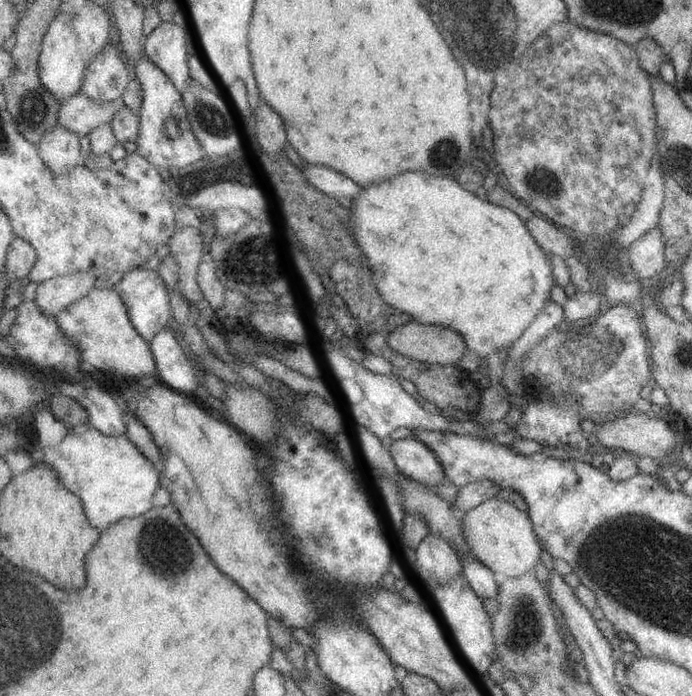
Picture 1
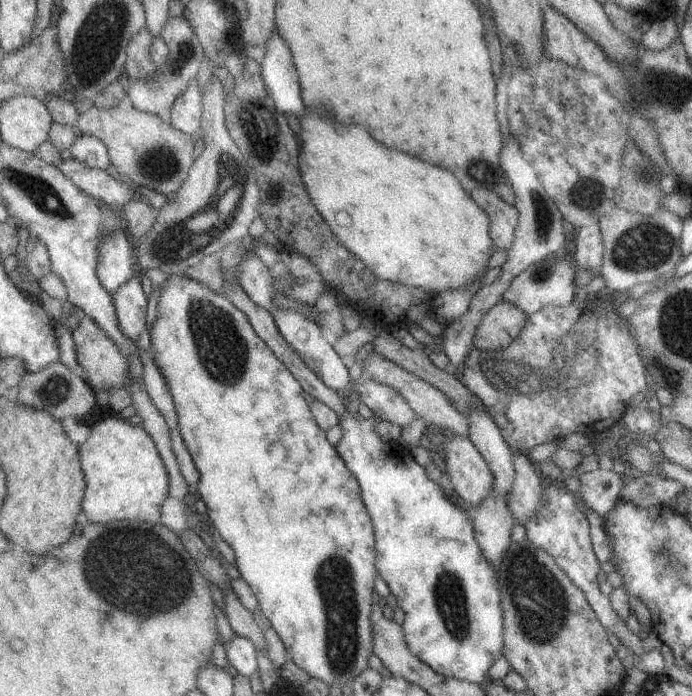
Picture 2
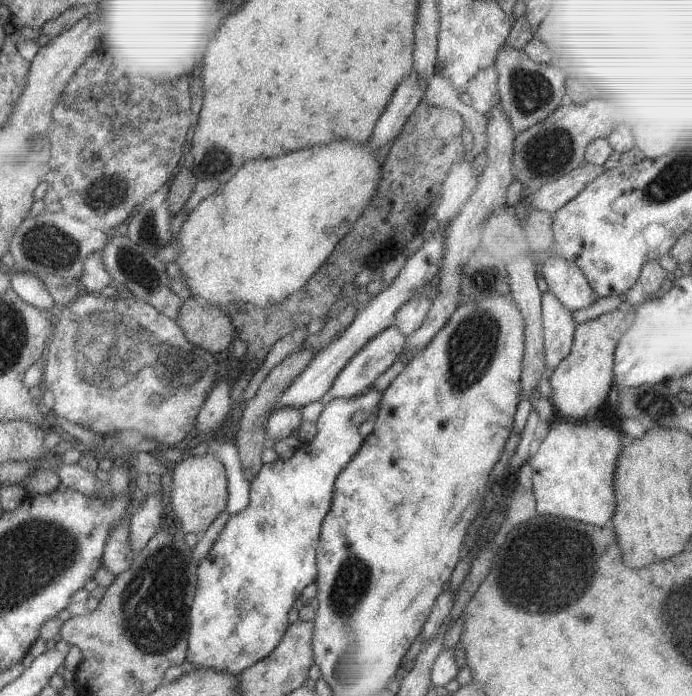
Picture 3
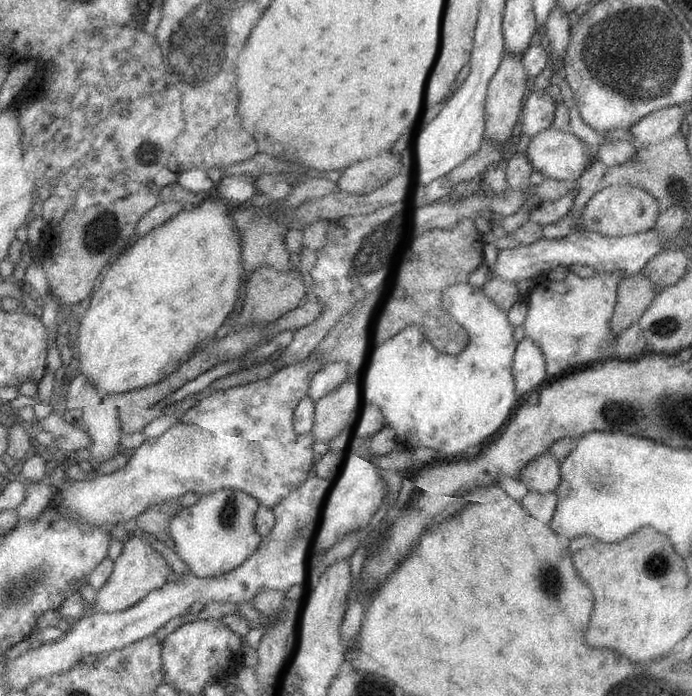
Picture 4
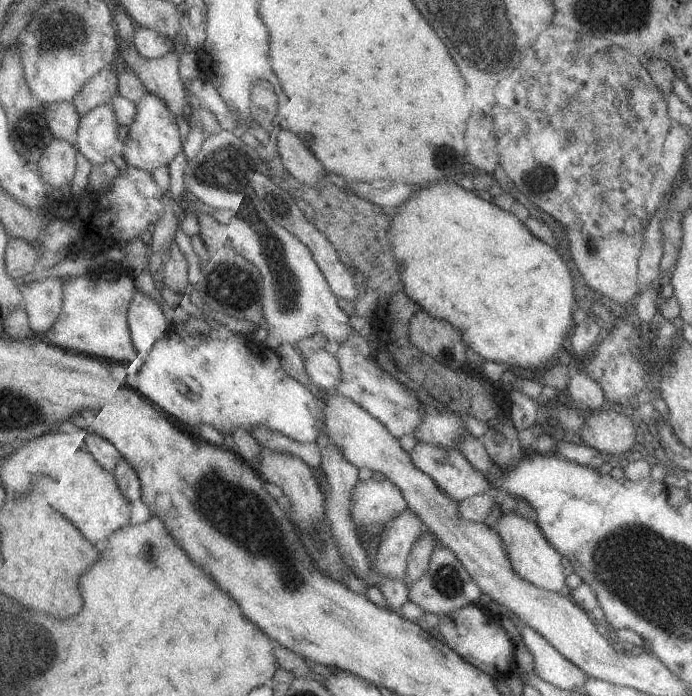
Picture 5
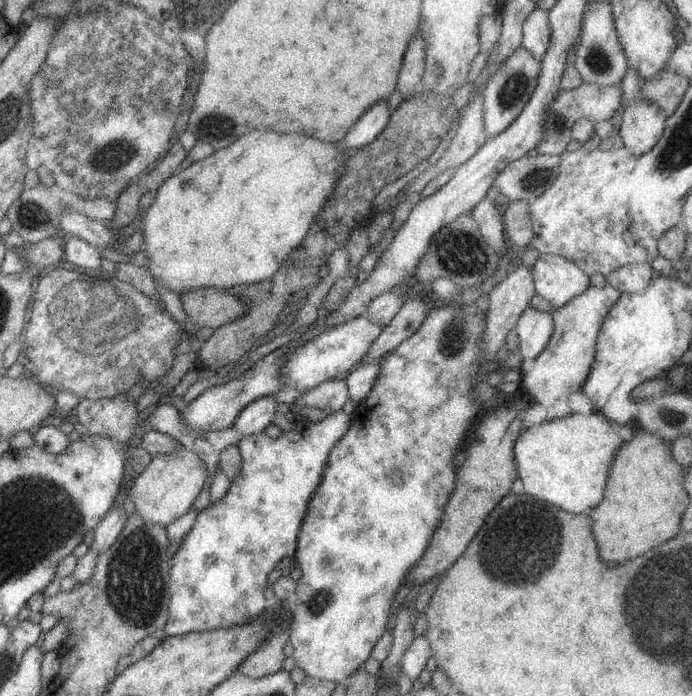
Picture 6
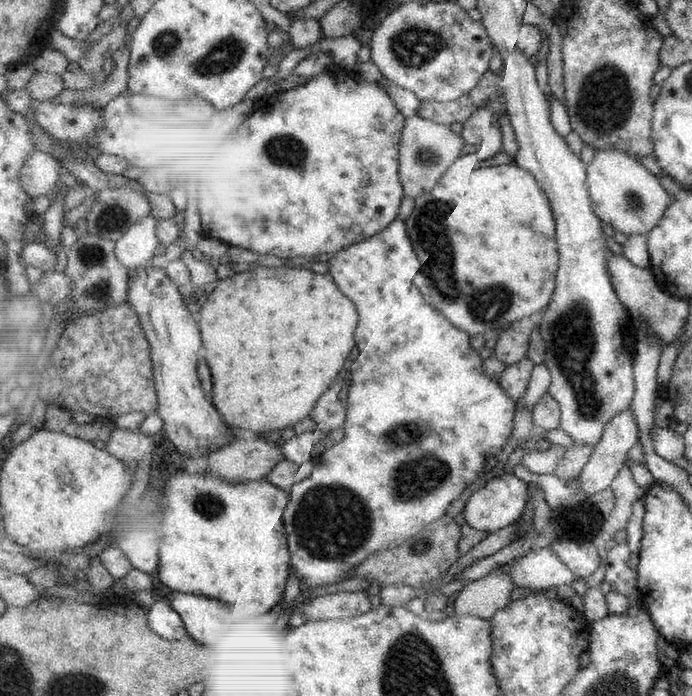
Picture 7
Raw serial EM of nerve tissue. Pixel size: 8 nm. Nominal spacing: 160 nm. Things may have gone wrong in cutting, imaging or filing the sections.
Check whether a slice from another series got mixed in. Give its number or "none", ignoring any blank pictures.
7

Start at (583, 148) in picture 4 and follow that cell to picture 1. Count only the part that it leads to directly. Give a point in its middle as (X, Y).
(164, 139)

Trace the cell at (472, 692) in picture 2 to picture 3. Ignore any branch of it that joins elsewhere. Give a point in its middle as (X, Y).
(285, 671)

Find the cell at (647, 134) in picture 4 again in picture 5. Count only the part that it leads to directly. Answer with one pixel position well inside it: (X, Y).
(62, 118)

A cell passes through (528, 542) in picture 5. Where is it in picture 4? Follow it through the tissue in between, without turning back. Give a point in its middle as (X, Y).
(139, 570)

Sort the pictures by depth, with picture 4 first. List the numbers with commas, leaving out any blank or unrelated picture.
4, 5, 1, 6, 3, 2

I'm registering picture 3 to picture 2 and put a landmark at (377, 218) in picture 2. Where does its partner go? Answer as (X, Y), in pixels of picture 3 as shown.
(314, 218)

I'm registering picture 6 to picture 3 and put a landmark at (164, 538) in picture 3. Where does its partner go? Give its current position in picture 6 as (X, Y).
(145, 509)

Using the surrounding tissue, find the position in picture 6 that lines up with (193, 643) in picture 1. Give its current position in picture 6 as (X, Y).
(483, 628)

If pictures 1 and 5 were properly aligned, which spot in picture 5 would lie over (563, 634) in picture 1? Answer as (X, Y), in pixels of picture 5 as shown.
(570, 637)

